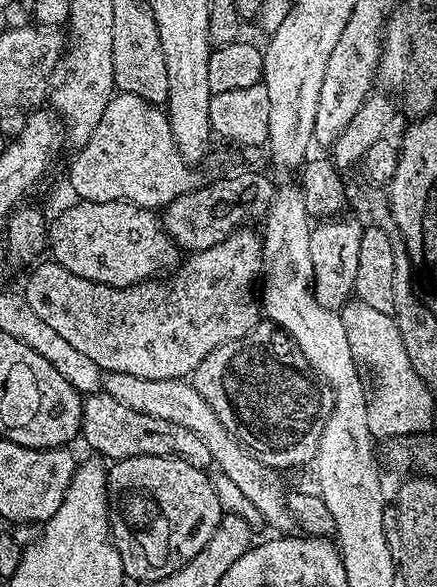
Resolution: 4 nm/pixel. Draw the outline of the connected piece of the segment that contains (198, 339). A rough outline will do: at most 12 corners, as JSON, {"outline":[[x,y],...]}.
{"outline":[[244,226],[166,279],[30,269],[33,314],[104,373],[182,380],[261,322]]}

